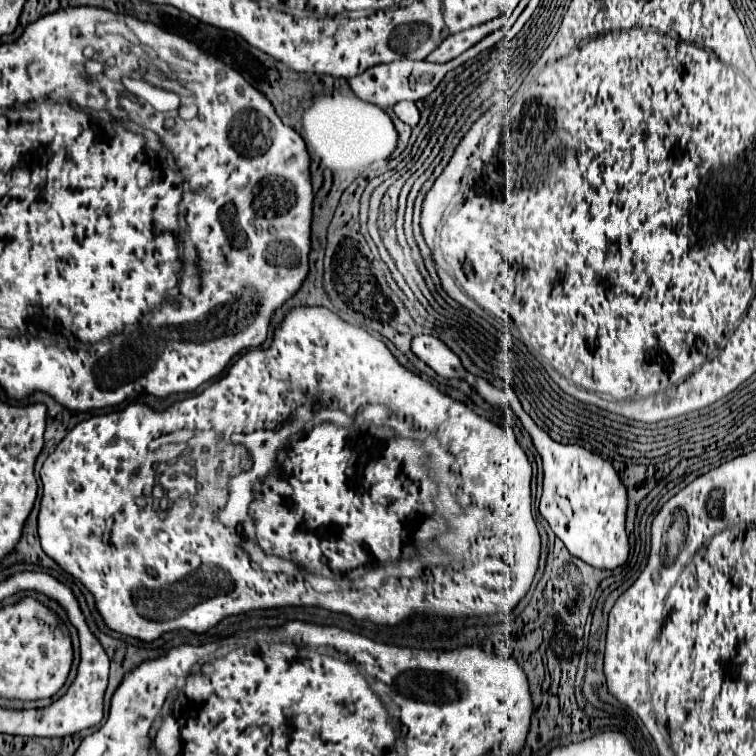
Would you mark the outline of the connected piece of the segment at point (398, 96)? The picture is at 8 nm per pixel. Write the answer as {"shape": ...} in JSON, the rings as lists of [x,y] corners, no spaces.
{"shape":[[[393,61],[385,65],[375,65],[365,73],[349,79],[351,89],[363,101],[375,103],[379,107],[393,107],[399,101],[419,101],[431,93],[431,63],[429,61]]]}

